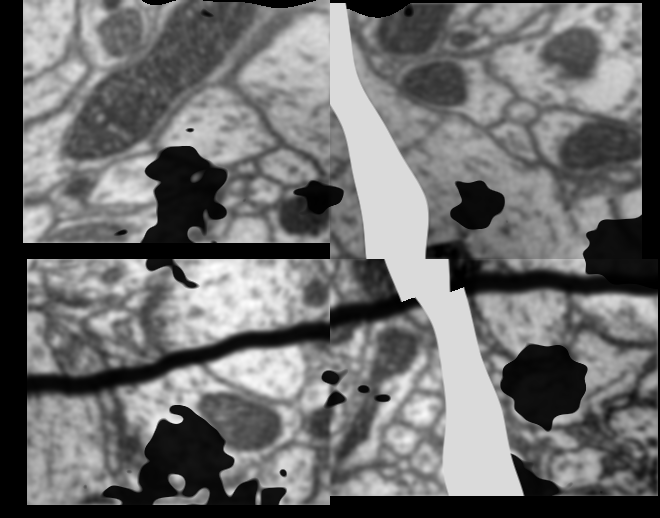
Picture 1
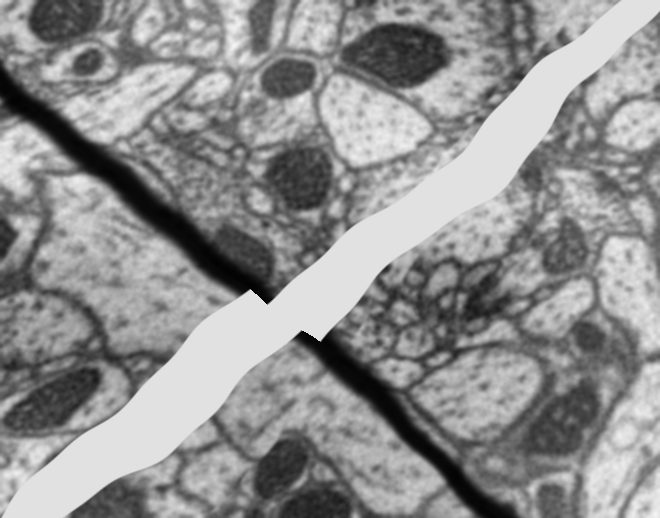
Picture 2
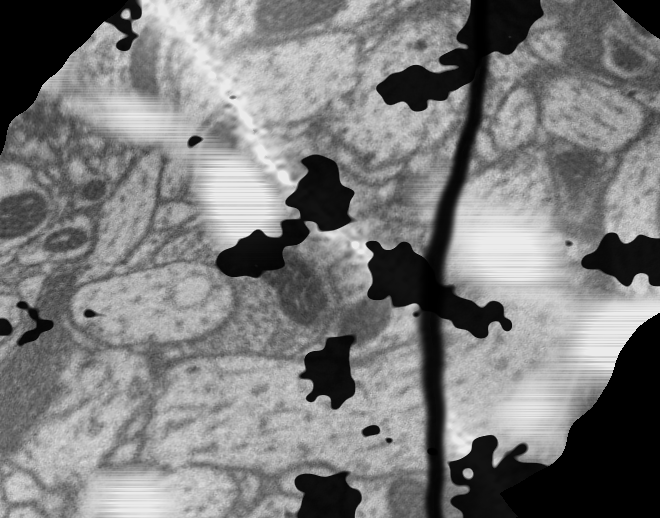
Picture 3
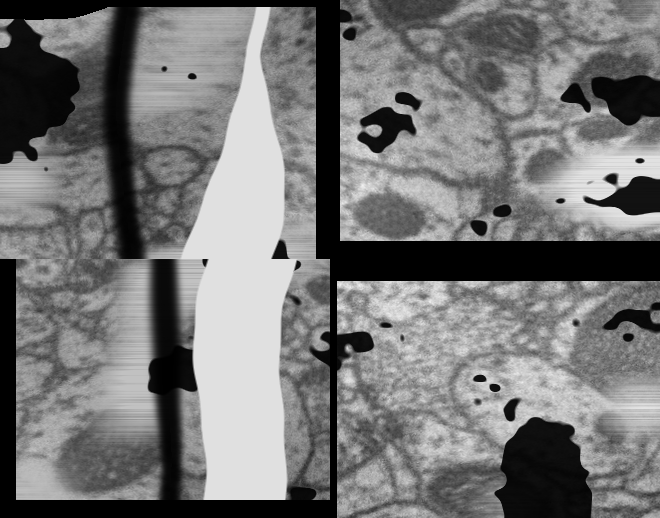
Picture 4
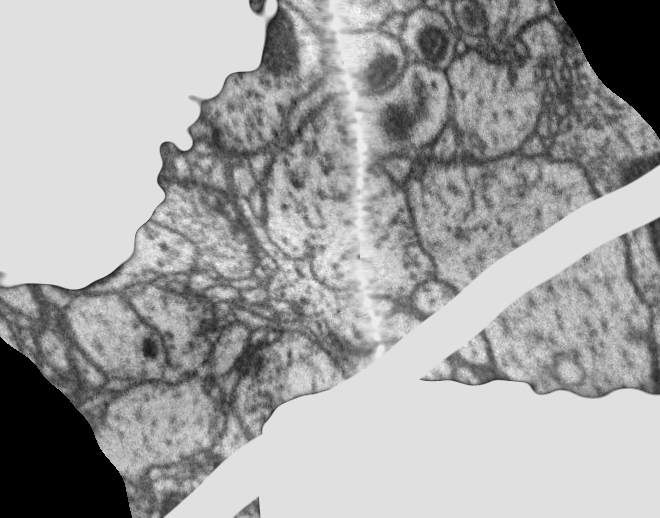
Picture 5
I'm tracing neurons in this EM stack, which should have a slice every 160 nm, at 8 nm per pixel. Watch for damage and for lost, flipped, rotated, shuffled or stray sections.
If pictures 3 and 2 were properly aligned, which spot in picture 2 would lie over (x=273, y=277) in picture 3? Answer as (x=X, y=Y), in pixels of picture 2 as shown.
(x=220, y=233)

